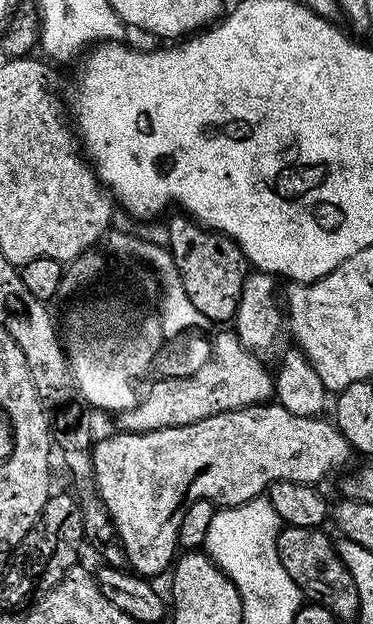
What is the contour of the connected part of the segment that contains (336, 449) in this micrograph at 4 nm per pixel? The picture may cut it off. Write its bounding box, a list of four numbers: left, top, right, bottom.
[92,403,354,579]

